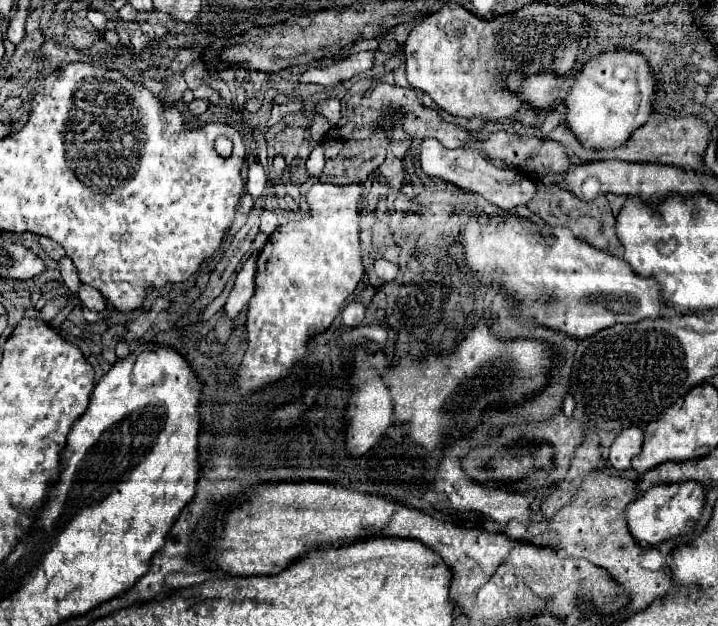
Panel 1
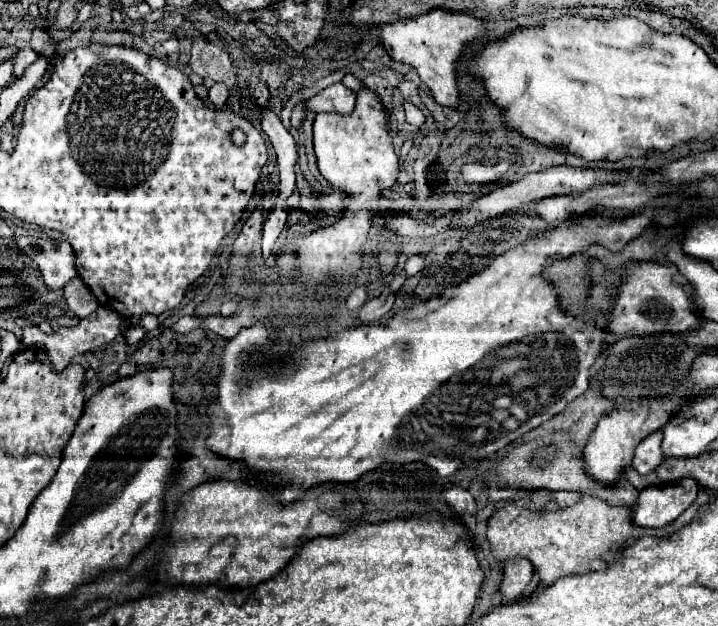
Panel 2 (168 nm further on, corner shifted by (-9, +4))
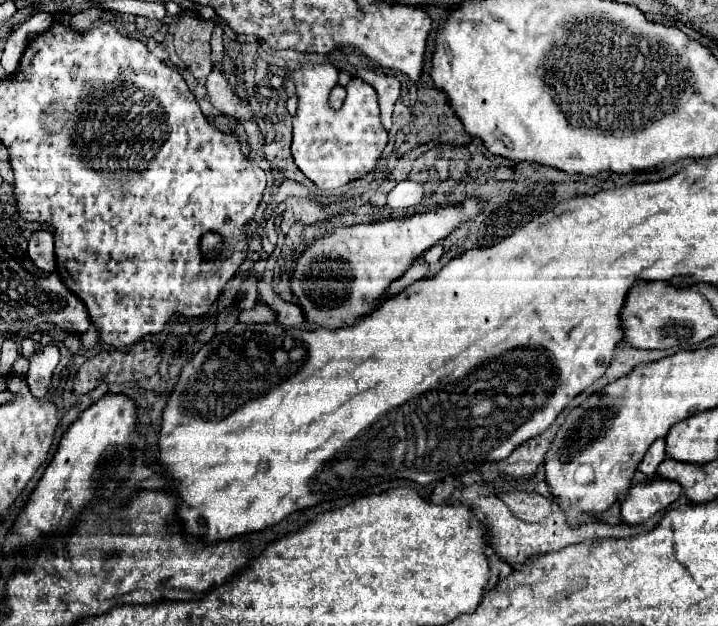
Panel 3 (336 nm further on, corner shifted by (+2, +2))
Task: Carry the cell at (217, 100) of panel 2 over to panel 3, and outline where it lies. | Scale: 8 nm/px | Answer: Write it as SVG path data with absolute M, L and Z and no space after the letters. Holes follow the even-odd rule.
M215 32L213 44L211 44L211 64L213 70L207 76L207 90L209 98L215 108L219 108L223 114L235 116L239 120L253 120L251 110L247 108L247 102L243 102L237 94L233 94L233 88L229 86L225 78L225 48L221 40L221 32Z

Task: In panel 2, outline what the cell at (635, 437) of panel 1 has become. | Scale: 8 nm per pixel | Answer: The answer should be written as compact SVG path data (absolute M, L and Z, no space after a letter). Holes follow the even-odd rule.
M656 430L652 434L648 434L634 450L634 458L632 458L632 468L638 474L648 474L652 472L662 460L664 454L660 452L660 442L662 442L662 430Z

